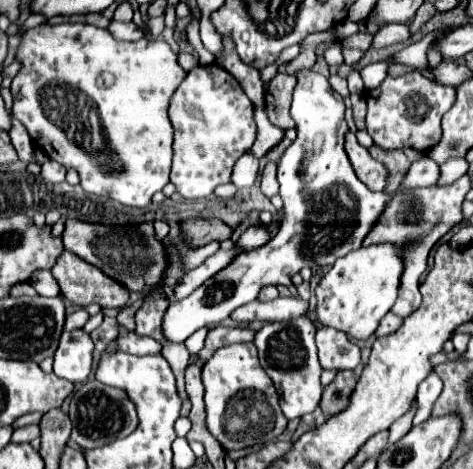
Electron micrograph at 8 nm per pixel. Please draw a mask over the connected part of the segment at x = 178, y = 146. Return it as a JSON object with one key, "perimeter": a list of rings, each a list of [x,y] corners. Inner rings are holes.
{"perimeter":[[[218,64],[196,66],[186,74],[184,82],[174,92],[168,114],[170,114],[170,122],[174,126],[174,162],[172,162],[170,182],[176,186],[176,192],[188,200],[212,196],[216,186],[230,182],[236,160],[256,140],[254,106],[252,106],[250,98],[240,88],[240,82],[236,82],[236,78],[232,74],[228,74],[222,66],[218,66]]]}

